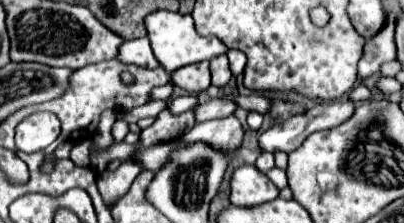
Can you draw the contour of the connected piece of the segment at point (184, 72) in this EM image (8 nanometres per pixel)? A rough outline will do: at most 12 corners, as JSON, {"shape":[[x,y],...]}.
{"shape":[[209,63],[173,71],[171,79],[189,93],[211,83]]}

